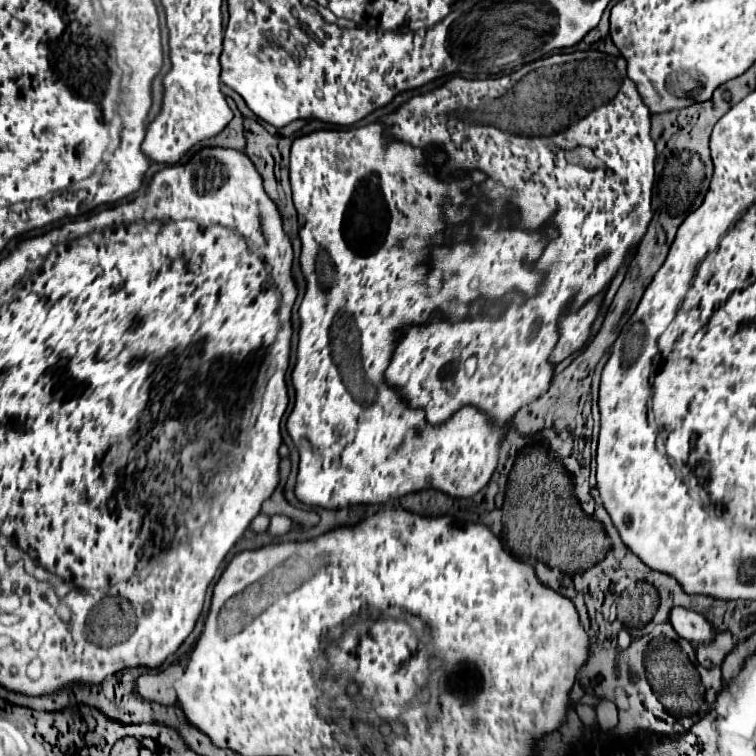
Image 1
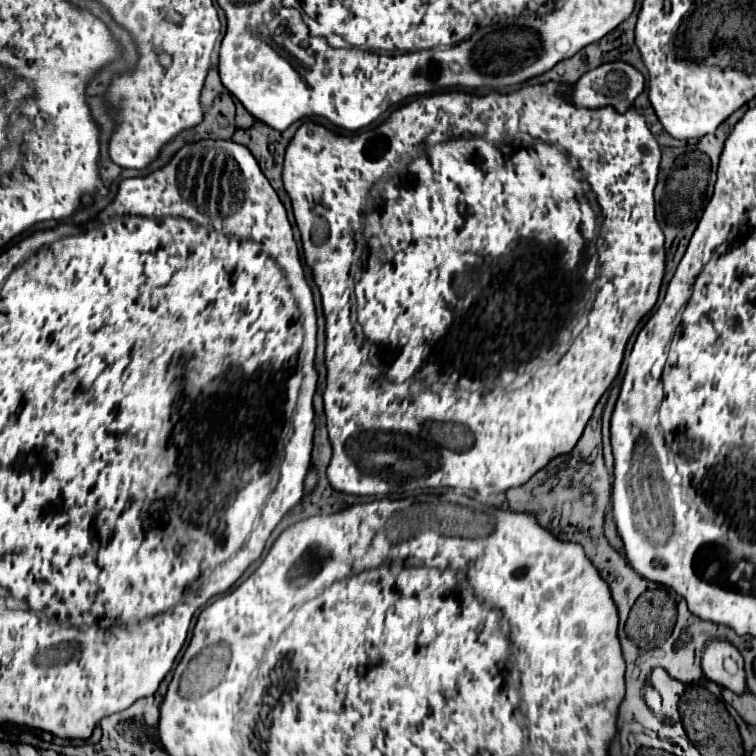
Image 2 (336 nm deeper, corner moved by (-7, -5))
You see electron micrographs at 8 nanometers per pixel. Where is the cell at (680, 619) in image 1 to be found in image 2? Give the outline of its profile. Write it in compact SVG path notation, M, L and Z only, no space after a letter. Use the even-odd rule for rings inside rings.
M712 639L706 643L702 651L702 671L710 681L732 689L734 693L746 691L744 659L740 651L724 639Z

